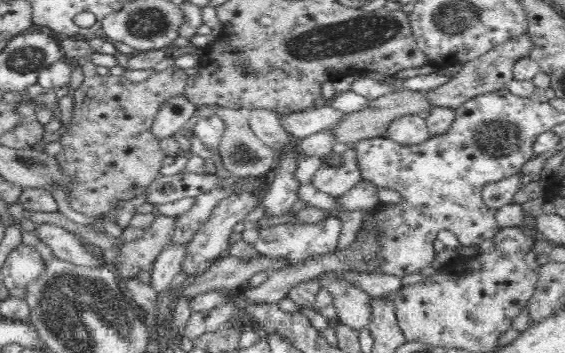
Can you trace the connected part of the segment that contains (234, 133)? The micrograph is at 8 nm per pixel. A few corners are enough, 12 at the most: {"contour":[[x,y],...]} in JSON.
{"contour":[[250,109],[231,112],[218,146],[223,170],[256,177],[274,170],[278,155],[251,130]]}

